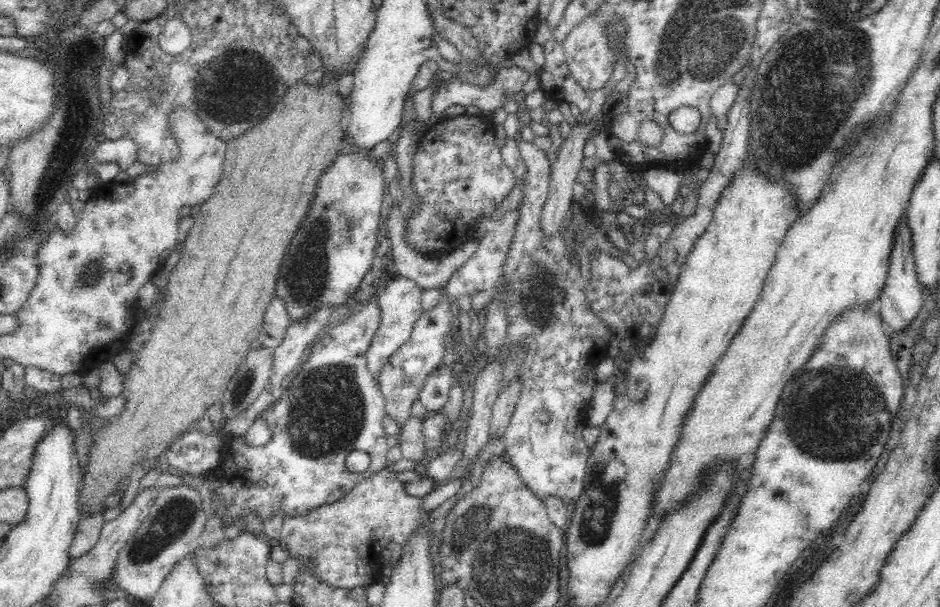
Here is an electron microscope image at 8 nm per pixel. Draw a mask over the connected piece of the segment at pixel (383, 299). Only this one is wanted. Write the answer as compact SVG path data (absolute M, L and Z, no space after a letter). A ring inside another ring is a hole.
M399 276L396 280L392 280L388 286L384 286L384 290L378 294L380 320L366 354L368 370L376 383L378 383L378 379L376 379L378 374L382 372L382 366L410 338L414 323L421 317L423 313L420 304L422 291L423 289L416 282Z

